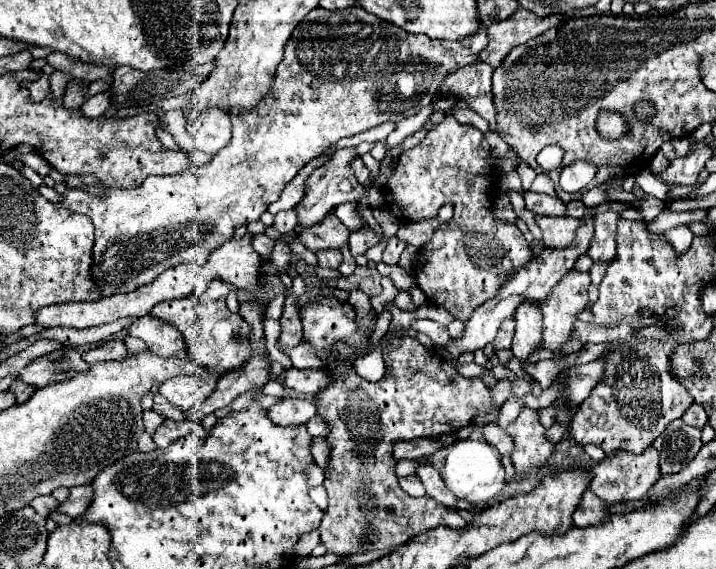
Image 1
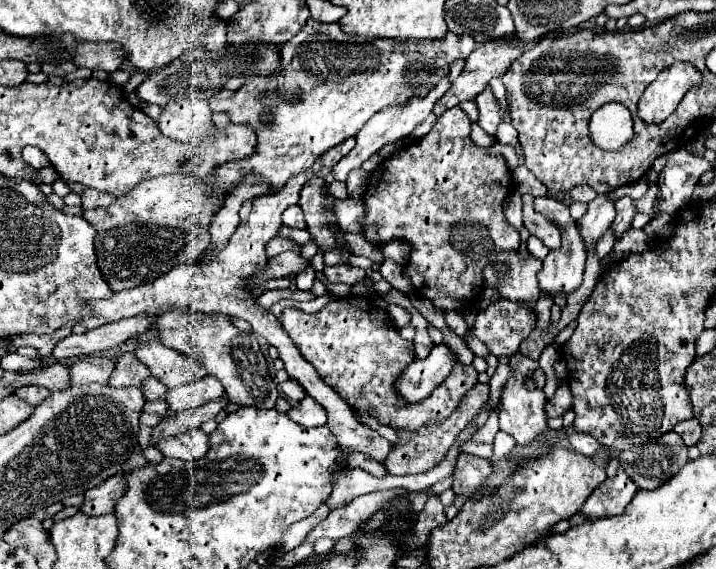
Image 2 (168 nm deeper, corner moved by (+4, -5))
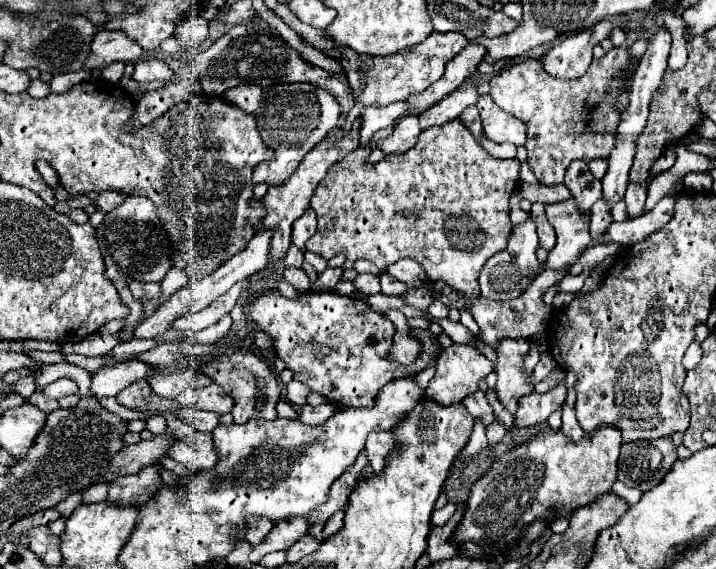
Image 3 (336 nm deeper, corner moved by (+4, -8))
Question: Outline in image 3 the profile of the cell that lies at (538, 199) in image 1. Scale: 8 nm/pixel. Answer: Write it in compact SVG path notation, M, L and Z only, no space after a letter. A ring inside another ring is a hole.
M573 199L547 205L547 219L557 233L557 245L549 251L545 269L571 269L589 247L589 223L579 215Z

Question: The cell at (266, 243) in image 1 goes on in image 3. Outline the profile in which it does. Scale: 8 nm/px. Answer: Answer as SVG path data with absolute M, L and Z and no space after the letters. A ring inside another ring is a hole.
M291 245L289 251L287 251L287 255L285 255L285 259L283 259L283 263L285 263L285 267L297 267L297 269L301 269L301 265L303 265L303 251L299 247Z

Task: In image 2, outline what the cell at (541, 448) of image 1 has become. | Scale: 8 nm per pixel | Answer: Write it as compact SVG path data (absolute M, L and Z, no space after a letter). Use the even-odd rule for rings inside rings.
M515 352L511 358L509 358L509 366L511 366L511 376L509 380L505 382L503 386L503 394L501 394L501 410L499 410L499 424L501 424L501 430L505 430L507 434L511 434L515 438L517 444L521 446L527 446L531 440L535 440L541 432L547 430L547 416L545 416L545 394L541 388L535 388L535 390L529 390L525 386L525 380L527 378L533 378L533 372L539 368L539 364L519 352Z

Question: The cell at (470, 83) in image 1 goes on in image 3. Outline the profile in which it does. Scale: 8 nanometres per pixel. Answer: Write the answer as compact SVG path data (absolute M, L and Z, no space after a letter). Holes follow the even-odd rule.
M481 95L477 101L481 121L483 121L483 131L485 135L495 141L495 143L513 143L513 145L523 145L525 143L525 125L505 113L489 95Z

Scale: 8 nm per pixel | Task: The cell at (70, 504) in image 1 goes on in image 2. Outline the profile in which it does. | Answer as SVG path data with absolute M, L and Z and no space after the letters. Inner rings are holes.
M125 474L111 476L103 484L99 484L97 488L91 488L89 492L85 492L85 504L83 504L81 512L89 514L89 516L113 512L117 500L125 494L125 488L127 488Z

